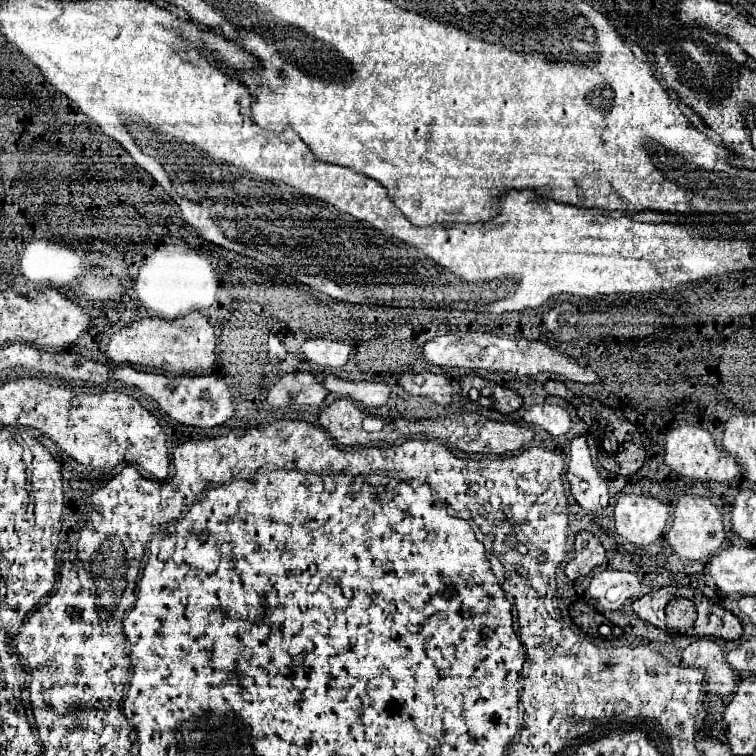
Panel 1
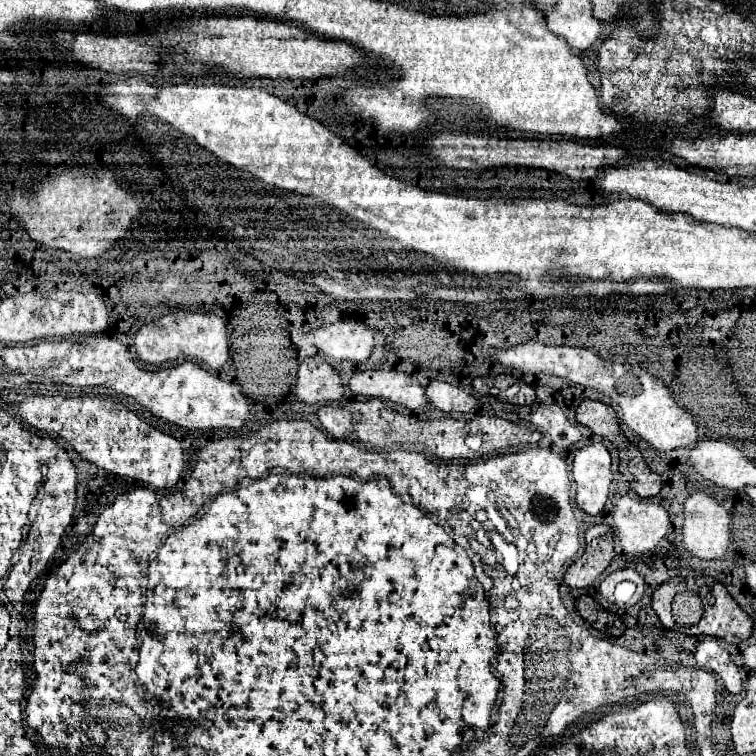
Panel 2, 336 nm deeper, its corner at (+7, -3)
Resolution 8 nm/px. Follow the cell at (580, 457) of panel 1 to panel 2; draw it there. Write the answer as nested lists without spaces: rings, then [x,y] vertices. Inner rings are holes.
[[[597,442],[575,450],[573,478],[577,482],[577,504],[587,514],[599,514],[611,484],[611,454]]]

